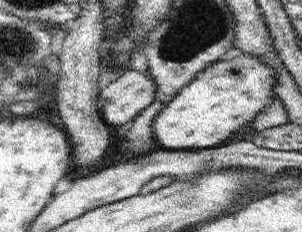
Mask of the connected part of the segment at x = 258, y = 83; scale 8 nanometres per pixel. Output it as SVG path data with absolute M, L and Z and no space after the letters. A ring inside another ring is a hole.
M240 53L240 55L232 57L230 61L218 60L213 62L160 110L152 125L153 137L164 150L194 151L218 146L242 125L252 123L253 118L260 110L272 102L274 84L276 84L274 69L268 63L260 61L258 57L250 57L246 53Z

